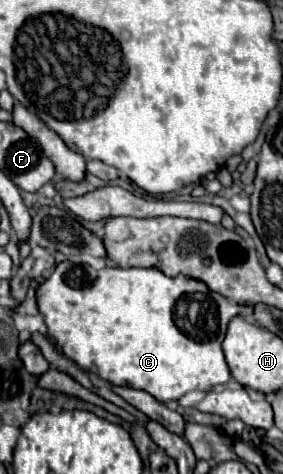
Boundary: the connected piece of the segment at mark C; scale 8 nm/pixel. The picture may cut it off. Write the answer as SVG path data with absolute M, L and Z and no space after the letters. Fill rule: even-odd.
M64 260L64 262L56 264L50 278L38 286L36 300L38 300L38 310L42 312L42 316L46 320L48 334L56 340L56 346L62 350L62 354L68 360L76 362L88 374L94 374L100 380L110 382L112 386L126 386L126 388L134 388L134 390L144 390L144 392L152 394L158 402L168 402L168 400L178 400L180 396L184 396L186 392L192 392L192 390L206 392L210 388L226 384L232 378L228 366L224 364L222 340L224 340L228 322L240 314L240 306L234 302L228 302L228 298L224 298L220 294L212 294L204 286L204 282L196 282L190 278L168 278L168 276L160 274L160 270L152 270L152 268L102 268L102 270L94 270L88 264L74 264L70 260Z

